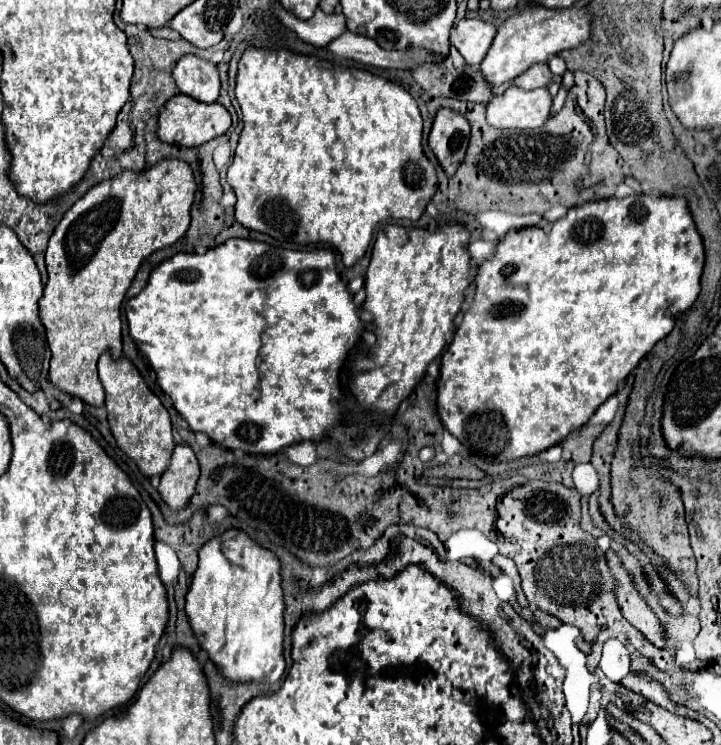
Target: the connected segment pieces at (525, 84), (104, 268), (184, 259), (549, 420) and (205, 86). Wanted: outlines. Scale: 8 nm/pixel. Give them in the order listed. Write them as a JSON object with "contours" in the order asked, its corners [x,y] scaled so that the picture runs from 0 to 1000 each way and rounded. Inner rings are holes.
{"contours":[[[[741,86],[738,91],[732,91],[732,97],[721,99],[710,113],[721,115],[721,118],[749,118],[749,115],[760,115],[763,110],[777,110],[774,102],[768,102],[760,91],[760,86]]],[[[225,215],[222,220],[214,220],[211,226],[205,228],[197,228],[197,231],[169,231],[164,234],[161,239],[155,242],[144,242],[133,250],[128,250],[92,287],[89,293],[83,295],[83,301],[78,303],[75,314],[69,317],[69,325],[67,325],[67,336],[64,336],[64,360],[67,360],[67,379],[64,379],[64,387],[61,387],[61,397],[55,400],[55,430],[64,440],[64,456],[67,456],[67,467],[72,472],[72,483],[69,483],[69,513],[72,518],[78,518],[80,523],[97,529],[100,534],[111,534],[114,540],[125,542],[125,545],[144,545],[144,523],[141,523],[141,515],[139,515],[139,507],[136,507],[136,499],[133,499],[133,486],[139,481],[139,475],[144,472],[153,472],[155,481],[166,481],[169,478],[169,430],[166,430],[166,411],[169,411],[169,403],[172,403],[172,395],[194,357],[194,352],[208,344],[211,338],[227,333],[227,330],[236,330],[241,328],[247,319],[255,317],[255,311],[261,309],[264,303],[264,277],[269,271],[269,258],[272,258],[272,244],[269,244],[269,234],[264,228],[261,220],[255,220],[252,215]]],[[[322,319],[322,322],[313,322],[311,328],[297,330],[294,336],[286,336],[283,341],[247,338],[239,346],[222,352],[208,365],[205,381],[191,397],[175,405],[172,419],[178,430],[178,446],[189,459],[191,470],[205,483],[208,494],[216,499],[219,515],[227,523],[227,529],[236,532],[247,556],[264,569],[264,577],[283,580],[291,591],[297,591],[297,596],[311,599],[316,604],[336,604],[341,609],[383,609],[408,593],[444,591],[447,585],[452,585],[452,577],[472,564],[469,540],[474,537],[474,532],[469,523],[472,521],[469,502],[480,483],[480,475],[499,459],[499,446],[505,440],[505,432],[497,424],[497,413],[488,403],[485,389],[466,368],[460,336],[452,336],[452,333],[391,336],[355,322]]],[[[896,260],[871,263],[865,268],[843,266],[835,271],[816,271],[807,277],[796,277],[785,290],[771,298],[749,295],[743,303],[705,309],[699,319],[693,319],[688,338],[682,346],[663,357],[660,368],[660,392],[655,408],[641,424],[638,438],[630,446],[630,454],[619,472],[613,475],[610,507],[607,507],[607,534],[605,553],[613,569],[621,574],[627,585],[632,585],[660,615],[677,620],[705,620],[727,612],[743,612],[763,599],[771,599],[782,591],[793,577],[802,577],[816,561],[827,553],[827,548],[846,534],[857,523],[857,515],[882,494],[882,489],[904,470],[904,464],[918,456],[935,440],[935,424],[943,416],[954,416],[971,392],[971,370],[976,360],[976,328],[963,303],[963,295],[954,285],[954,274],[949,266],[932,263],[910,263],[902,266]]],[[[261,72],[241,89],[239,105],[250,126],[266,129],[275,137],[294,140],[302,132],[305,105],[302,105],[302,91],[294,83]]]]}

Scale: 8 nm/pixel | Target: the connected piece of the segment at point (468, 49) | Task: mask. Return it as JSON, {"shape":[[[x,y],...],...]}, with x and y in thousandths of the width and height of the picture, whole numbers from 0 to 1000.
{"shape":[[[644,24],[632,32],[632,46],[627,48],[627,59],[644,75],[646,86],[660,91],[666,81],[671,81],[685,48],[688,48],[688,38],[682,32],[669,30],[663,24],[657,27]]]}

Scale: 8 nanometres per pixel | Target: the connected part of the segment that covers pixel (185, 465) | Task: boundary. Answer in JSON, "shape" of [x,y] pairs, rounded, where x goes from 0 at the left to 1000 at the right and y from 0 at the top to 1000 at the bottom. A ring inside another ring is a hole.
{"shape":[[[247,596],[241,601],[239,620],[233,631],[225,636],[219,652],[219,660],[225,671],[236,679],[236,685],[250,687],[261,679],[275,639],[277,639],[277,626],[266,601],[258,596]]]}

